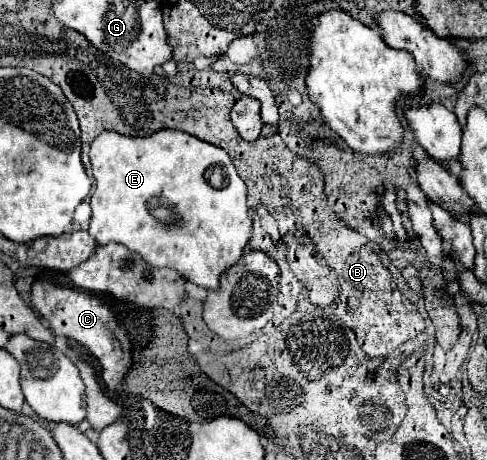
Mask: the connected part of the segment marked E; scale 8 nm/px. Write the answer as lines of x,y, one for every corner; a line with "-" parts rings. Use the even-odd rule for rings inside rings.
162,129
148,137
126,137
126,135
114,133
114,131
102,131
102,135
98,135
90,147
90,163
92,163
92,173
96,179
96,189
90,197
92,221
90,221
88,233
96,239
96,243
100,243
100,245
106,245
110,241
122,243
128,249
136,251
144,261
148,261
154,267
174,267
178,273
182,273
184,279
188,279
200,287
212,289
212,291
216,291
220,287
220,283
218,283
220,275
242,257
242,249
248,243
250,231
252,231
252,219
248,217
248,205
246,205
246,183
236,173
226,151
222,151
220,147
214,147
194,135
176,131
176,129

